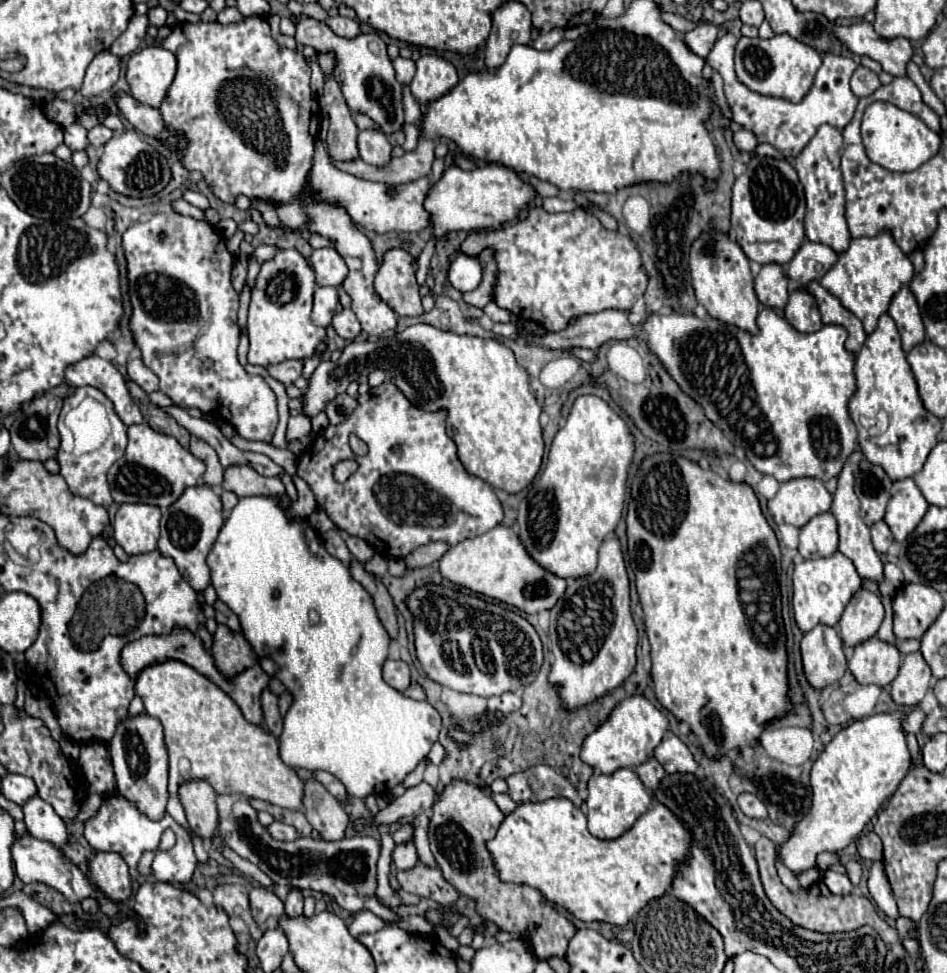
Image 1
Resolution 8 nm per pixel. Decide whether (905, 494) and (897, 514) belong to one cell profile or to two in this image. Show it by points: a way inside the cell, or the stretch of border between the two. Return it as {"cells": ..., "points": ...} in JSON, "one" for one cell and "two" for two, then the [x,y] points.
{"cells":"one","points":[[900,504]]}

